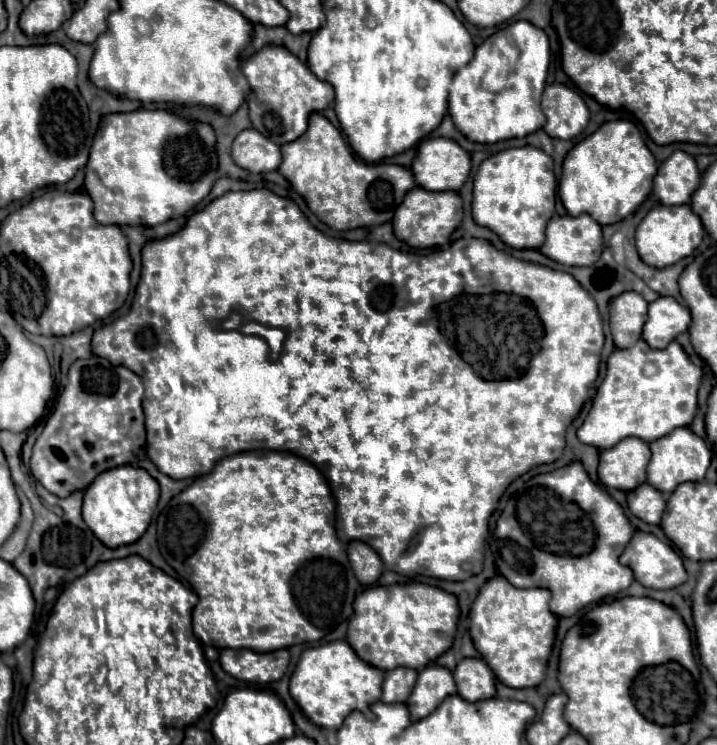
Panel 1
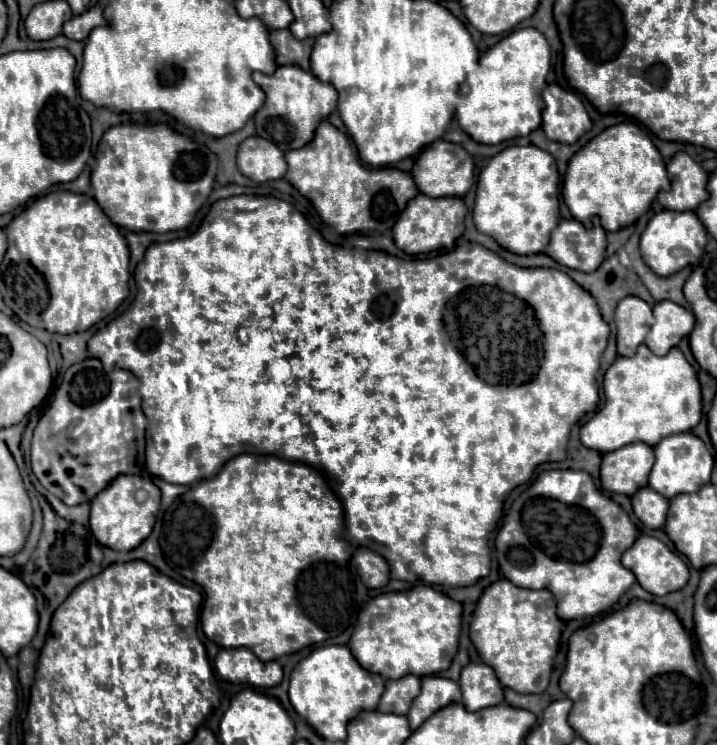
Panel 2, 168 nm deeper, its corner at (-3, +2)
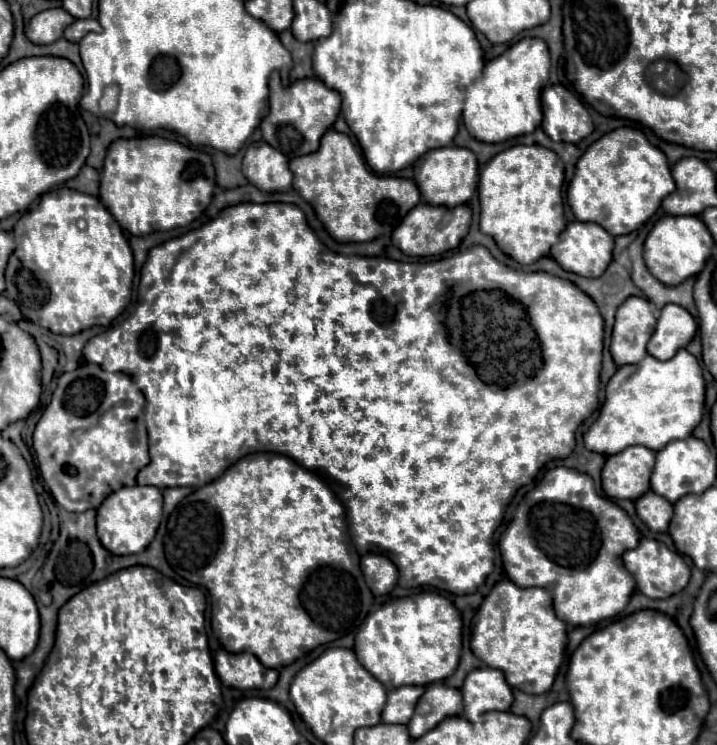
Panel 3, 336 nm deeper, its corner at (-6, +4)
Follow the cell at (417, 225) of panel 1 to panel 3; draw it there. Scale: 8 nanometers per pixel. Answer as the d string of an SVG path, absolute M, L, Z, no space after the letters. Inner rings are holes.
M420 203L402 219L402 225L398 225L398 229L392 233L392 243L402 253L412 255L412 257L440 255L440 253L456 249L462 243L470 227L470 217L472 213L468 205L446 209L446 207L434 207L434 205Z

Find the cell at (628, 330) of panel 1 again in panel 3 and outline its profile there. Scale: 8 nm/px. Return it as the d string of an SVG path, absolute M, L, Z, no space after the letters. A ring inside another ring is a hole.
M628 297L616 311L616 323L612 329L612 343L610 343L610 353L612 359L618 367L622 365L636 365L646 357L646 345L656 329L656 315L650 303L644 297Z

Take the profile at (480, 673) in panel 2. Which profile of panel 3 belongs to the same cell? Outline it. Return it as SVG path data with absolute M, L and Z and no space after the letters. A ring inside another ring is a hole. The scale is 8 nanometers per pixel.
M492 667L474 669L462 685L464 717L476 719L486 711L508 711L514 697L502 671Z

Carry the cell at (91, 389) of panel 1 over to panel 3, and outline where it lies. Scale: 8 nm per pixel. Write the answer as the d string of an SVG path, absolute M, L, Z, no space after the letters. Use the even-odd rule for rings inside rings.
M82 363L76 371L72 373L62 373L58 377L58 385L56 391L52 393L52 401L46 407L46 411L42 413L40 421L36 423L34 429L34 451L38 455L38 465L40 465L40 473L46 481L46 485L50 487L54 499L58 505L62 505L66 511L74 511L74 513L84 513L86 509L98 509L100 503L114 491L118 491L120 487L130 487L136 485L136 475L142 467L148 465L148 441L146 441L146 425L144 425L144 395L142 391L132 383L132 379L124 373L108 373L102 367L94 365L94 363Z

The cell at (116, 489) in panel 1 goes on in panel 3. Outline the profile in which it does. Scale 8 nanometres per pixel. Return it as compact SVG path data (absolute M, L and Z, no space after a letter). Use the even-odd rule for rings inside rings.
M150 485L122 487L98 507L98 539L114 555L132 555L144 551L156 535L162 519L162 491Z

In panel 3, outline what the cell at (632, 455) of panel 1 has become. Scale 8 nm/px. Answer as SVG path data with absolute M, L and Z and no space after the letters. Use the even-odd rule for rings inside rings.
M634 445L624 449L622 453L610 455L602 469L602 489L612 499L630 499L636 501L650 489L650 473L654 469L654 451L642 445Z

